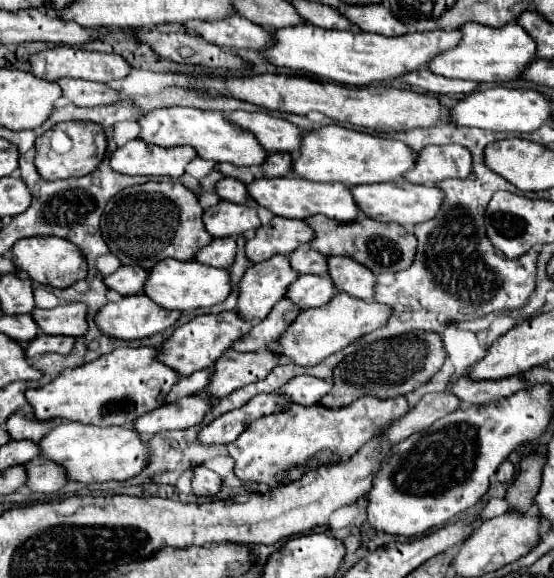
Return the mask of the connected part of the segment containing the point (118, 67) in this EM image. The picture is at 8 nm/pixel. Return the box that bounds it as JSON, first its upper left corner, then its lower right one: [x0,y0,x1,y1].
[29,47,129,83]

